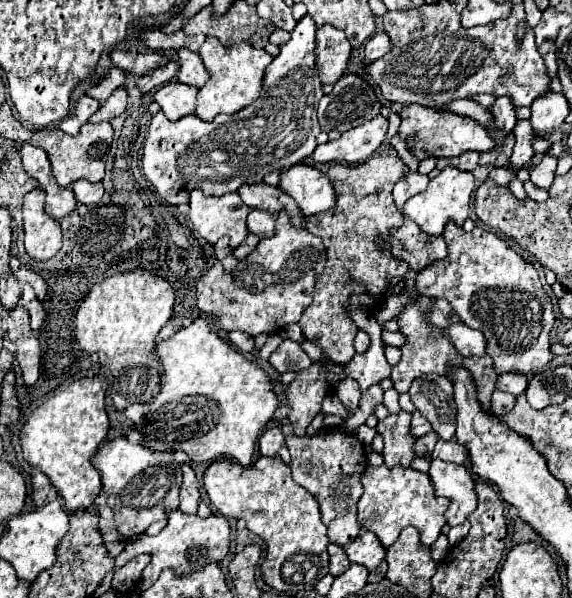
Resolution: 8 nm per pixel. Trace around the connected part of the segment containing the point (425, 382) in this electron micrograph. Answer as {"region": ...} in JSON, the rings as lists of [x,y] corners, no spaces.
{"region":[[[429,373],[417,377],[409,389],[415,409],[433,425],[441,439],[455,435],[457,407],[453,401],[453,385],[445,375]]]}

